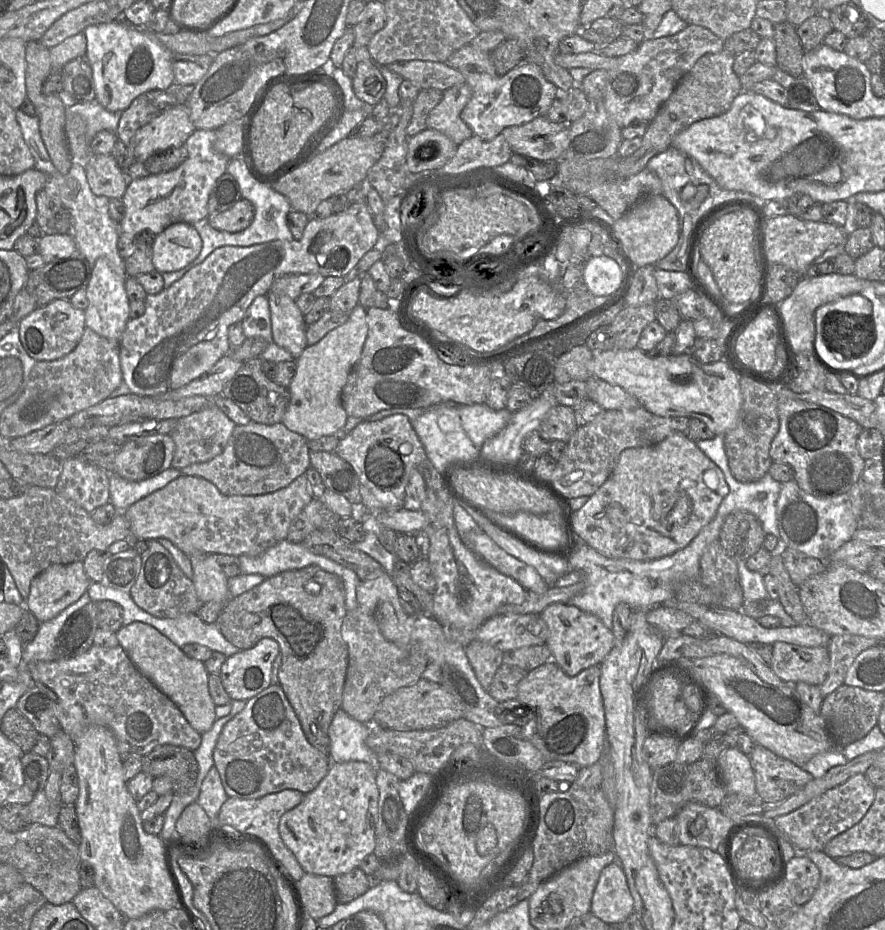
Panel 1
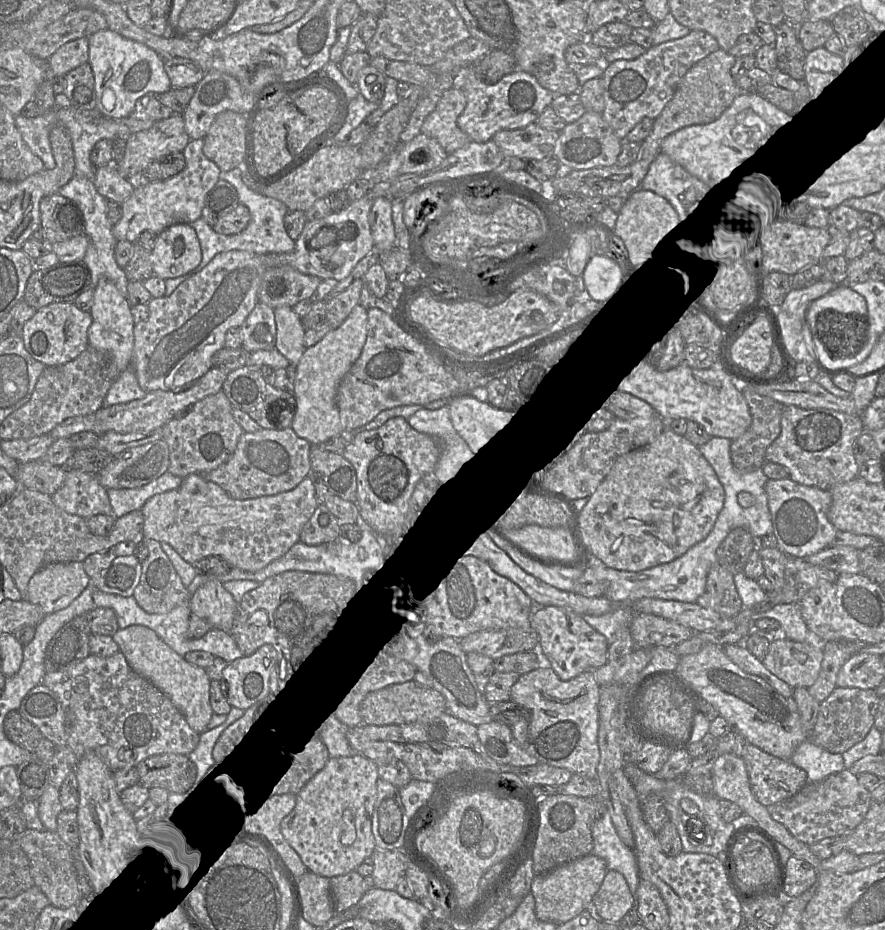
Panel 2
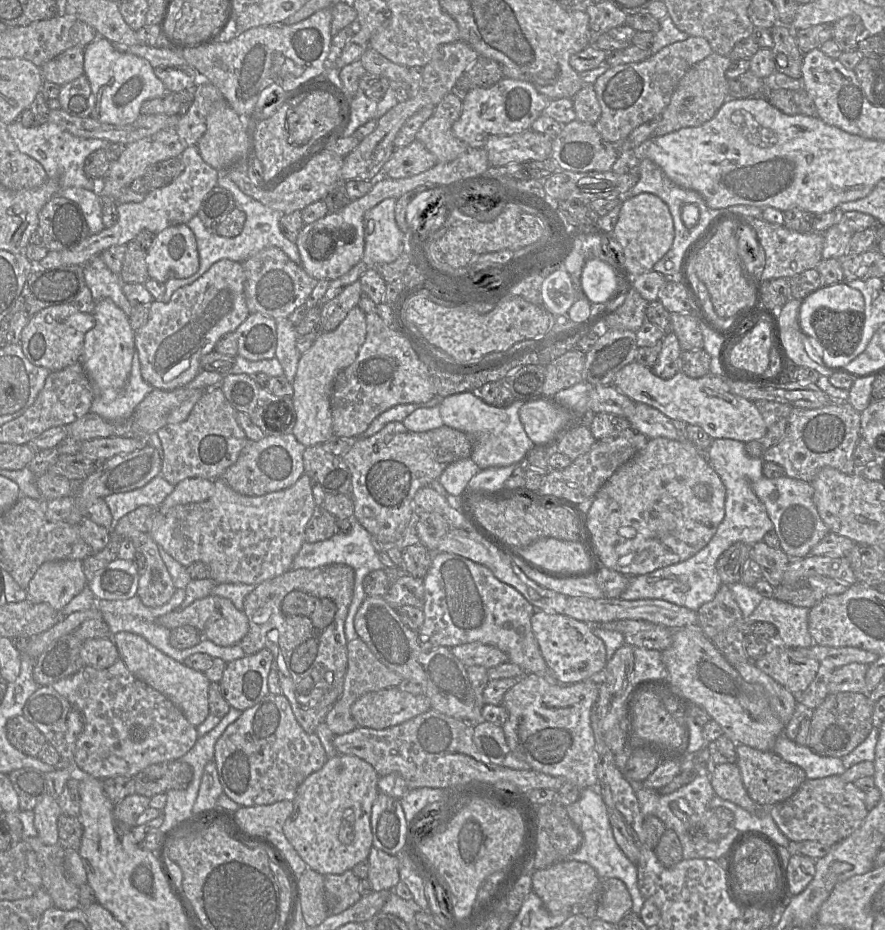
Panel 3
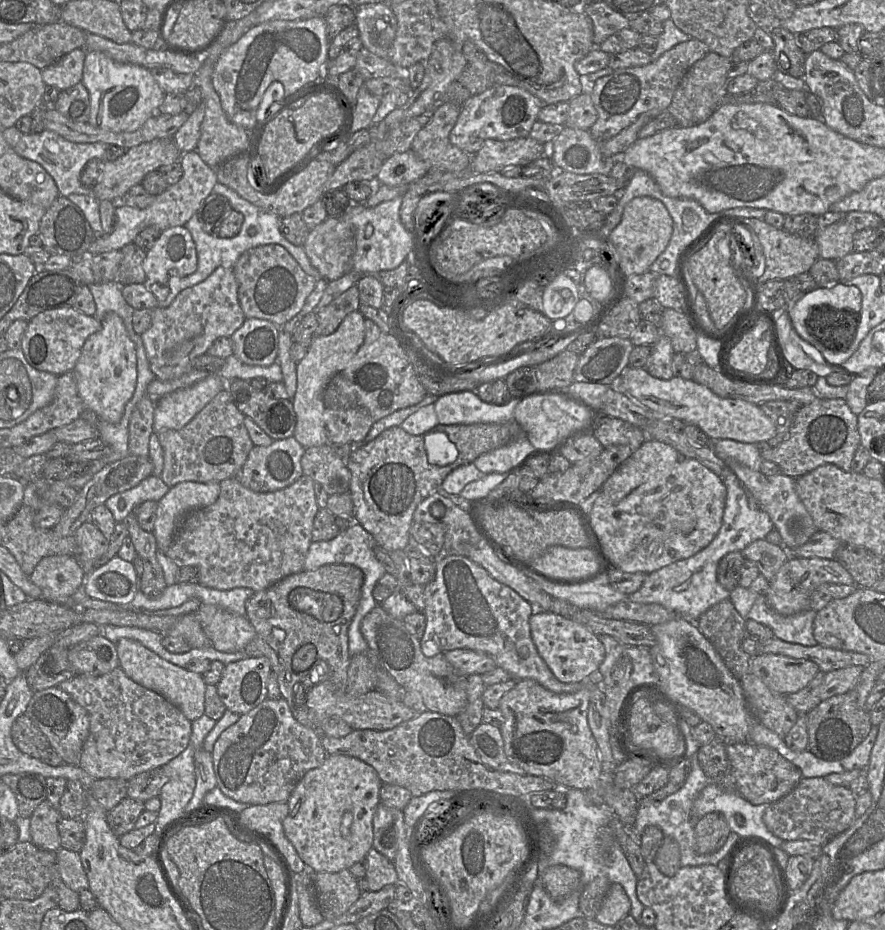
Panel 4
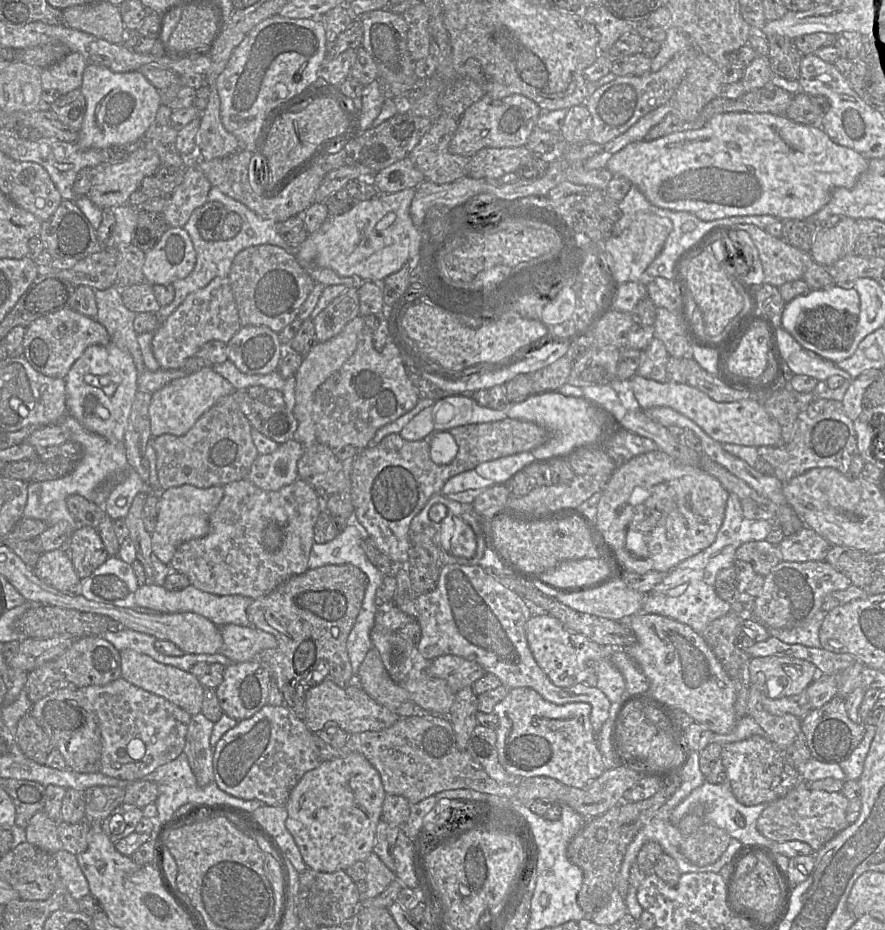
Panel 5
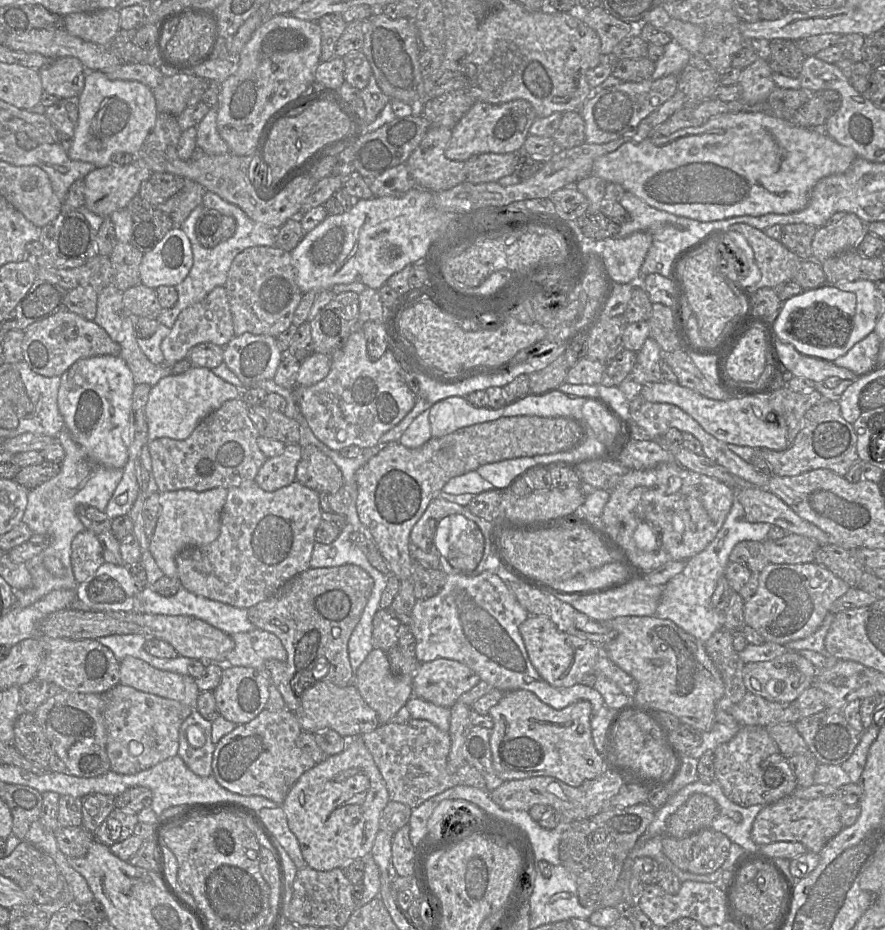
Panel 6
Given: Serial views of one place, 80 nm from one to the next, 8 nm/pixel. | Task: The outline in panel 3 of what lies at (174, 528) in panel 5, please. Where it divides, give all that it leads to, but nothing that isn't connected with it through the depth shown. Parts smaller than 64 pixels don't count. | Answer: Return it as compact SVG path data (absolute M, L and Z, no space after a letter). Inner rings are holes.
M188 478L180 481L156 509L166 513L178 505L206 501L214 494L214 481L204 478Z

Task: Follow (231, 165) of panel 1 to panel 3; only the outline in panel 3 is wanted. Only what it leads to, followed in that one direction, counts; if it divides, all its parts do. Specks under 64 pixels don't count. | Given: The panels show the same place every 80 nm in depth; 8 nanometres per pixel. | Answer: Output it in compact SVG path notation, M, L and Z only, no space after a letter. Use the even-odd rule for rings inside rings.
M226 170L219 171L219 177L217 185L227 189L233 195L235 201L235 207L242 210L246 214L246 221L242 232L236 237L222 237L215 232L209 231L199 218L195 215L190 221L188 221L188 227L193 231L199 254L199 268L195 274L187 278L171 278L165 282L166 292L161 299L163 302L169 302L174 292L180 287L189 285L200 278L209 268L219 260L228 259L235 262L242 263L249 257L255 255L259 251L268 247L277 247L281 249L294 263L301 265L301 258L297 245L288 240L280 230L280 218L282 213L273 210L259 201L244 194L237 185L226 175Z

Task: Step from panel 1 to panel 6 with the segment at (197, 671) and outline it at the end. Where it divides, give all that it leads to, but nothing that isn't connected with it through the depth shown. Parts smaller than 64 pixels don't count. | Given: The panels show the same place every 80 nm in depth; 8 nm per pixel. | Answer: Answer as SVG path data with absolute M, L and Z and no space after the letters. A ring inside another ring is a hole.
M132 656L120 662L120 683L145 693L176 700L193 710L196 710L200 694L195 679L190 675L160 670Z

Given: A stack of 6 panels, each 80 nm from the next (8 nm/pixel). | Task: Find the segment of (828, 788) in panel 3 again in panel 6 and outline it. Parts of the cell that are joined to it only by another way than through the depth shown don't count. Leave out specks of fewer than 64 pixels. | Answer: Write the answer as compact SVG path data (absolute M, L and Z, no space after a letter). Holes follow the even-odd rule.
M789 795L764 807L758 813L752 824L750 837L757 845L799 842L808 852L819 854L823 847L843 829L841 815L846 807L836 795L812 800Z

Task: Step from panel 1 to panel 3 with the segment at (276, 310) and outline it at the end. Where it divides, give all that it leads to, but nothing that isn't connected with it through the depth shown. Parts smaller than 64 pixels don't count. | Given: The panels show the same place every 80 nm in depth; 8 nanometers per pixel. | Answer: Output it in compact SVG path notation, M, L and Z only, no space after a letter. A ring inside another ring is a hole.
M277 318L277 347L275 357L280 362L287 380L293 383L302 354L296 348L296 326L288 318Z

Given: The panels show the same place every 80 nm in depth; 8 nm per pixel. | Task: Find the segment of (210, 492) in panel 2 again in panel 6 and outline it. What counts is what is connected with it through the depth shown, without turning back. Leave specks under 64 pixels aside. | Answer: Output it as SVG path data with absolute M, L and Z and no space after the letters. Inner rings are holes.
M296 480L275 491L264 491L256 483L227 489L218 538L204 546L187 547L176 556L177 577L189 592L236 608L249 609L274 595L297 574L310 568L315 532L322 520L319 493Z

